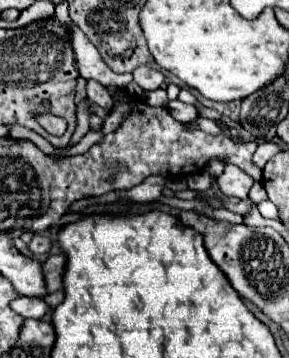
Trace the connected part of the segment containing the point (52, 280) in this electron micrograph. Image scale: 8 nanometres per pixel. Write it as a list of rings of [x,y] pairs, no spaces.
[[[50,255],[42,263],[42,273],[48,293],[62,289],[62,269],[64,269],[64,255]]]

